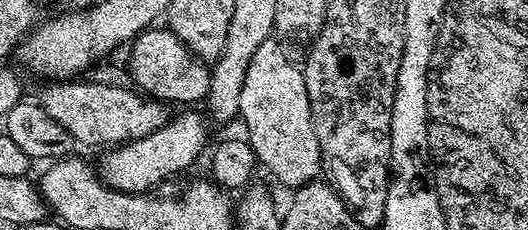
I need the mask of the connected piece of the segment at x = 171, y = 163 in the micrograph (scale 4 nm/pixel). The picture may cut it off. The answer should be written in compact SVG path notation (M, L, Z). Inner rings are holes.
M184 111L181 117L173 116L154 135L134 139L123 145L109 148L100 157L98 172L101 181L123 193L147 193L160 187L167 177L188 169L200 157L208 141L209 122L199 117L196 111ZM208 124L208 125L207 125Z

